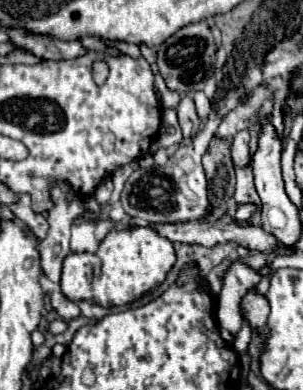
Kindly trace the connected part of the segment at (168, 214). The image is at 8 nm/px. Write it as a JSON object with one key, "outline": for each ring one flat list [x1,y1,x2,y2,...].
{"outline":[[238,87,238,96,235,93,226,94,220,101,217,111,211,113,205,129,197,133,195,139,189,141,189,145,183,145,175,151,175,155,169,157,169,161,163,167,149,167,149,169,135,169,131,177,127,179,123,191,121,191,121,205,125,213,139,225,163,225,163,223,187,223,187,221,203,221,207,215,211,215,211,205,207,197,207,179,203,173,201,157,221,123,221,117,233,110,241,97,246,94,244,87]]}

